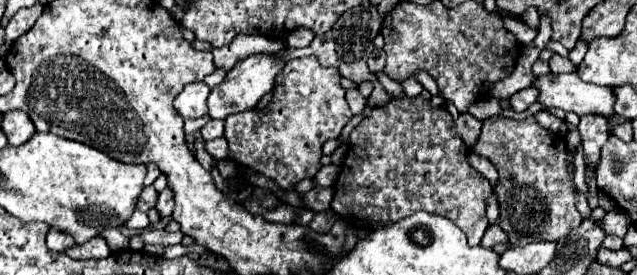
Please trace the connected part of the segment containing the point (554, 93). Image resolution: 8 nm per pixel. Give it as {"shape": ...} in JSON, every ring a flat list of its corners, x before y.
{"shape":[[575,72,537,76,533,86,539,90,537,102,545,108,561,108,579,116,601,114,611,118,615,114,613,90,597,84,587,84]]}

